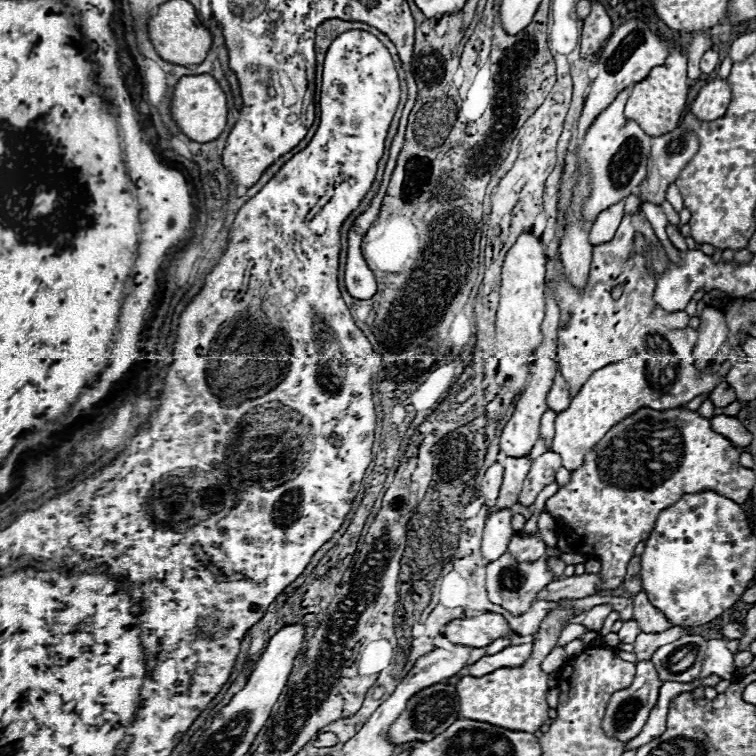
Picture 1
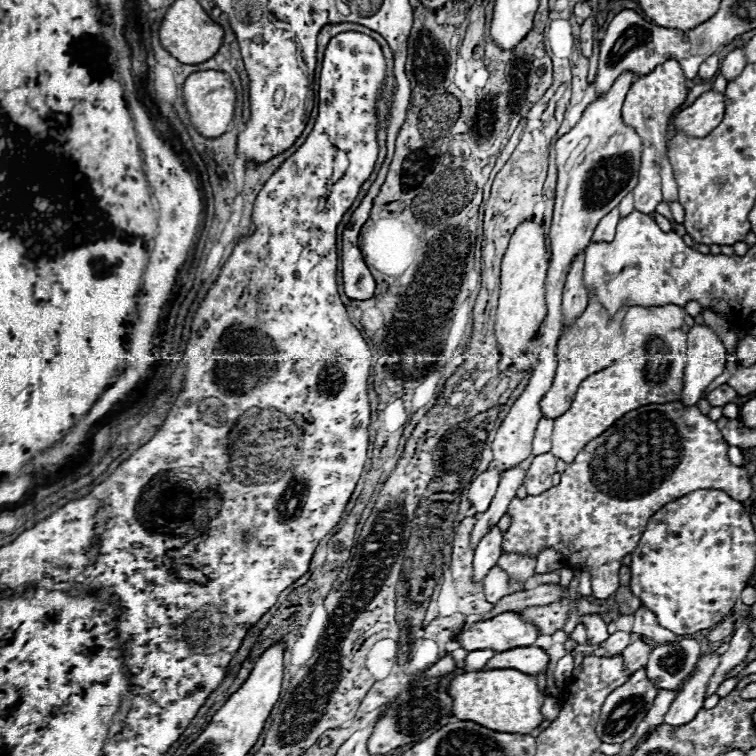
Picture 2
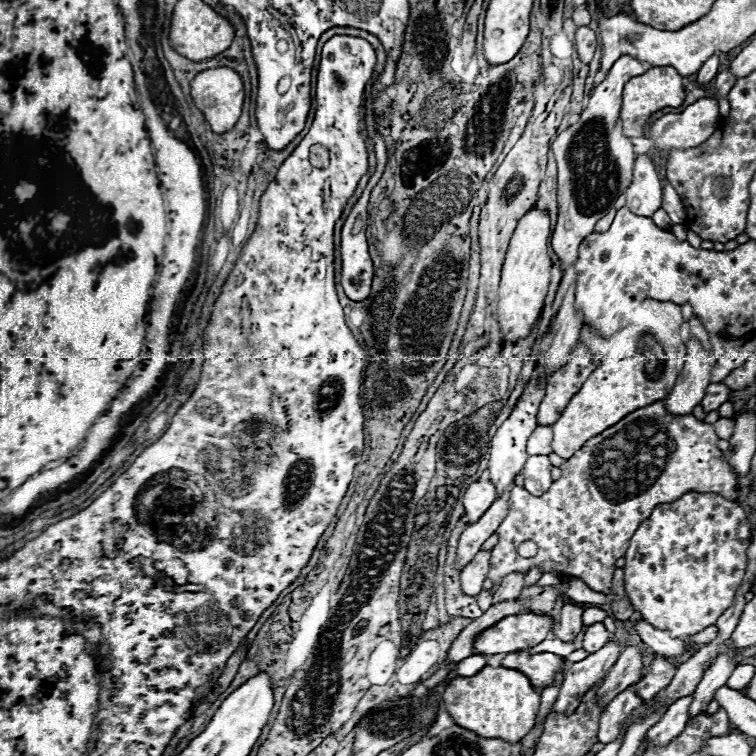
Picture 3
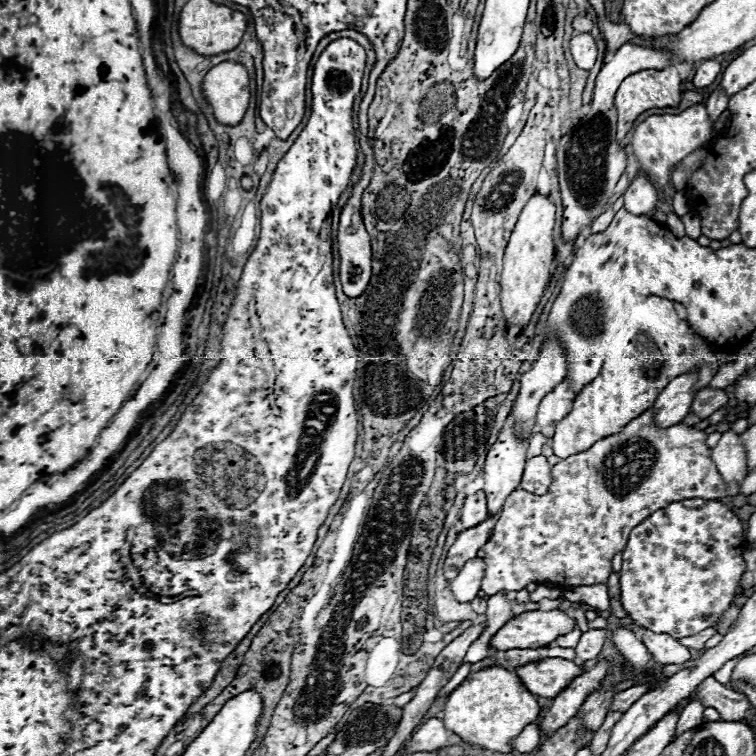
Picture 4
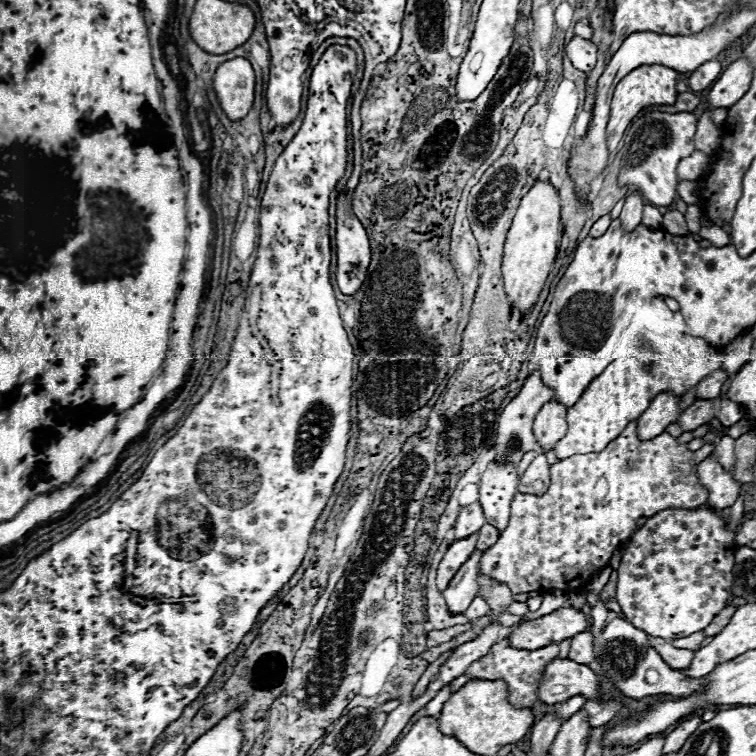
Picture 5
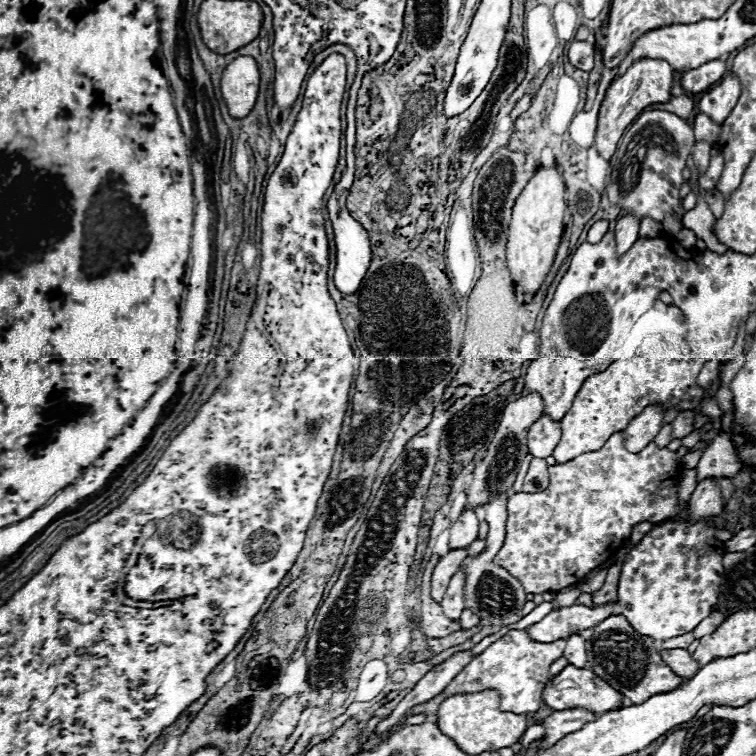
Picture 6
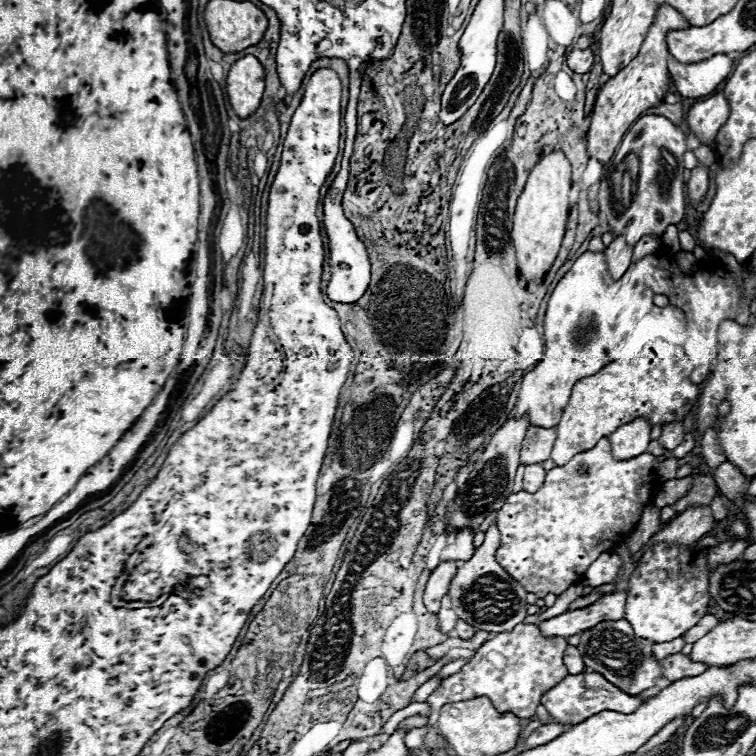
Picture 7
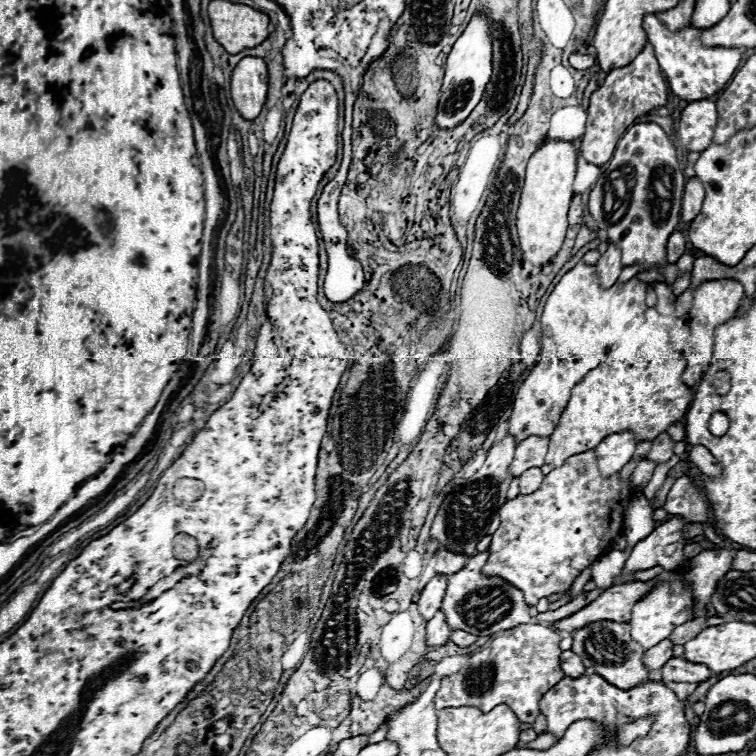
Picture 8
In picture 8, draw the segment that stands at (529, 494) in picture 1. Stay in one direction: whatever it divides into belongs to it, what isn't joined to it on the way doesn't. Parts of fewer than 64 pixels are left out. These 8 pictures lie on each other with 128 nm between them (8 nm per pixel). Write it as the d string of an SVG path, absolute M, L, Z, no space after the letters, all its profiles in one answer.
M528 468L520 476L520 494L530 494L532 490L538 490L542 480L544 480L544 474L540 472L540 468Z

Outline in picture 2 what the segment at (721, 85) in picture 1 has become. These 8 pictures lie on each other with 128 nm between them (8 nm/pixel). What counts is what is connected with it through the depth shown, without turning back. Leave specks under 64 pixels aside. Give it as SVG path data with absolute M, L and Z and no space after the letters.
M710 90L704 92L700 98L696 98L696 102L690 104L686 110L678 112L672 118L672 126L676 132L704 138L704 134L710 134L722 122L722 118L724 118L724 96Z

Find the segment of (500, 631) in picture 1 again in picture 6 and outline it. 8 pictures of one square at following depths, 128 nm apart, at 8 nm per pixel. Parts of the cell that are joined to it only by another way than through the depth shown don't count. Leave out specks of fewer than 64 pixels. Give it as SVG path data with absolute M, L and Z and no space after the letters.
M612 602L604 606L574 604L568 608L552 610L540 622L532 624L528 628L528 634L536 642L554 642L560 638L570 638L572 634L578 634L586 628L594 628L598 622L606 620L612 614L614 614Z

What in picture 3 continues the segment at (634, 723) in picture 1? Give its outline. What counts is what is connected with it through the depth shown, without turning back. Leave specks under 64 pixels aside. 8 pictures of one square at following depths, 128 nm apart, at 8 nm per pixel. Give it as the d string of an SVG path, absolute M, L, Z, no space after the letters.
M634 686L620 692L606 708L606 712L600 716L600 730L598 730L598 742L608 744L616 740L616 736L622 730L622 724L628 720L628 716L642 704L644 700L636 696Z

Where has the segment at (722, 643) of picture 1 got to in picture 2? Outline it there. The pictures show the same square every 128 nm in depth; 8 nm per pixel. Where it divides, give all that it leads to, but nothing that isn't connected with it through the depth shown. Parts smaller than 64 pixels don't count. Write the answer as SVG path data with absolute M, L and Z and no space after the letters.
M708 652L708 654L704 654L700 658L696 674L684 684L678 698L672 702L668 714L664 716L664 724L668 724L668 726L684 726L684 722L690 722L696 716L696 712L704 704L708 678L712 676L714 668L718 666L718 658L720 656L716 652Z

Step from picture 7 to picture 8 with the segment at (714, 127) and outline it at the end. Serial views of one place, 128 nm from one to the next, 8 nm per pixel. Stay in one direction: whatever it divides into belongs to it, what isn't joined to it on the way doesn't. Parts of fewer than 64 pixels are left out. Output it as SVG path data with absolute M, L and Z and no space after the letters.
M710 100L690 102L680 116L678 148L682 152L704 152L714 136L716 104Z

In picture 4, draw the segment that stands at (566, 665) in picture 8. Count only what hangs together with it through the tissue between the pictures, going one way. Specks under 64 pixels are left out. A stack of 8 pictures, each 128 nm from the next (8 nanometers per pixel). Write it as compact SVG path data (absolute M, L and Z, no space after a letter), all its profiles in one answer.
M588 630L588 632L582 632L580 642L574 648L576 658L580 662L588 662L588 660L598 658L598 654L600 654L604 642L606 642L606 636L608 636L606 630Z

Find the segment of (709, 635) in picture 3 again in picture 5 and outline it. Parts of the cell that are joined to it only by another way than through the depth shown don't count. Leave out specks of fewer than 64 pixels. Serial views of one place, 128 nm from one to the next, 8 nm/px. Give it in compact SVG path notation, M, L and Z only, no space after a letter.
M696 632L696 634L684 636L684 638L676 638L676 640L672 640L672 644L674 646L680 646L680 648L686 648L686 650L698 650L702 640L704 640L704 634L702 632Z

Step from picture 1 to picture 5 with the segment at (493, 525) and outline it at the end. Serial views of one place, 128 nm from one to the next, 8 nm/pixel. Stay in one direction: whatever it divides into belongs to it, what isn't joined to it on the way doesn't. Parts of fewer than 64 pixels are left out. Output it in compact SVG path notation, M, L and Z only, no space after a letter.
M474 550L470 558L462 564L462 568L456 572L456 576L450 580L450 586L442 592L452 614L462 614L478 594L476 574L480 570L482 552L484 550Z

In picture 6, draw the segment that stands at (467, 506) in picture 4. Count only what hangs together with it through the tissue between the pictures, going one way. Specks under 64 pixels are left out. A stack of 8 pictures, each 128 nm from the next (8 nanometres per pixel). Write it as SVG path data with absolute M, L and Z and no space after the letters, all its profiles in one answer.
M474 510L462 512L462 516L450 528L450 550L466 550L478 538L478 524L480 520L476 518Z

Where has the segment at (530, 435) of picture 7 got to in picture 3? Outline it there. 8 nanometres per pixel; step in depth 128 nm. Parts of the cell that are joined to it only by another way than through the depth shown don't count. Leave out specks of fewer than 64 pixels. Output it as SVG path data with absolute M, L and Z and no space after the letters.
M576 346L568 358L568 362L556 370L548 382L546 382L546 394L540 402L540 414L538 424L540 426L552 426L556 418L566 410L572 394L580 390L580 386L586 382L588 374L602 362L602 358L594 358L588 354L584 346Z

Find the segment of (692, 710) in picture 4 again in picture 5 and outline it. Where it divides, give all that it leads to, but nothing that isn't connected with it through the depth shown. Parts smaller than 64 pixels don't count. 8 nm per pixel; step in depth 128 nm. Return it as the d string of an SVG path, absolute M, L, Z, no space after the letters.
M690 716L682 724L678 724L670 734L666 734L662 754L676 754L680 750L680 746L686 742L686 738L696 730L696 726L700 726L700 722L702 720L698 716Z

